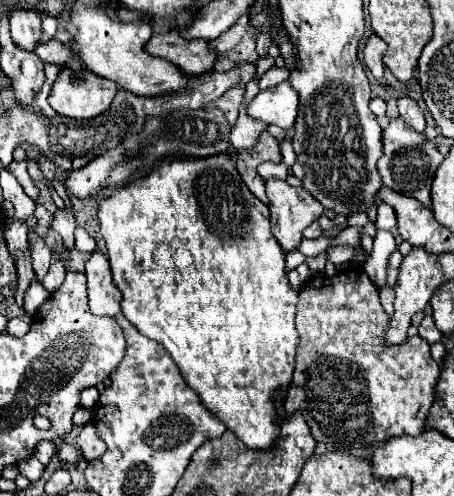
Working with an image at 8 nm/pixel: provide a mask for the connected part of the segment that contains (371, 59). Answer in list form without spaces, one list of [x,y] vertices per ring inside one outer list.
[[[371,36],[367,40],[365,48],[363,48],[363,60],[365,60],[367,68],[371,70],[371,74],[375,78],[383,76],[383,70],[385,70],[385,66],[383,66],[383,54],[385,54],[385,50],[387,50],[387,44],[381,38],[377,38],[377,36]]]

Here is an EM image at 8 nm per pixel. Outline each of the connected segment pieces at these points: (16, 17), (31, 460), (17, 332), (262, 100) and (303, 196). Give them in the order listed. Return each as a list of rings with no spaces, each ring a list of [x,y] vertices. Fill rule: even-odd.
[[[17,12],[11,16],[11,38],[17,48],[33,52],[41,44],[41,16],[37,12]]]
[[[29,456],[29,458],[21,460],[21,462],[17,464],[17,468],[19,468],[19,472],[21,472],[23,476],[27,476],[29,480],[39,480],[39,478],[43,476],[43,470],[45,470],[45,466],[43,466],[35,456]]]
[[[21,314],[21,316],[13,318],[13,320],[9,320],[7,334],[9,336],[15,336],[15,338],[21,338],[21,336],[25,336],[29,332],[29,328],[31,328],[31,316]]]
[[[281,82],[277,84],[277,88],[259,92],[255,100],[251,100],[247,114],[251,118],[257,118],[287,130],[295,124],[297,110],[299,110],[299,94],[291,88],[289,82]]]
[[[279,178],[267,180],[267,196],[271,202],[269,210],[273,236],[285,254],[297,250],[303,240],[303,228],[323,214],[321,202],[309,196],[309,192],[293,188]]]

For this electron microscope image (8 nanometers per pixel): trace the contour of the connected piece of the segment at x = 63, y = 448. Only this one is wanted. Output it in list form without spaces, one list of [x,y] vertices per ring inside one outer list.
[[[63,440],[63,442],[57,446],[57,458],[59,458],[65,466],[77,464],[77,456],[79,456],[79,450],[77,450],[73,444],[69,444],[69,442]]]

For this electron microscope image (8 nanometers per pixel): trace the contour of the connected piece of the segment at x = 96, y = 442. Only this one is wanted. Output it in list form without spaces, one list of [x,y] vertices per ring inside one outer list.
[[[87,422],[87,424],[83,426],[81,434],[77,436],[77,446],[79,446],[79,450],[83,452],[83,458],[85,458],[87,462],[99,458],[99,456],[105,452],[105,448],[107,448],[105,442],[99,438],[93,422]]]

